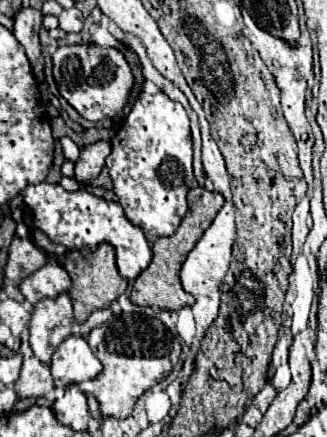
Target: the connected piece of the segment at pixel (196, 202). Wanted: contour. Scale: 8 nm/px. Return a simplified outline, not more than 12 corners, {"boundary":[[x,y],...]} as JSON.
{"boundary":[[204,188],[188,192],[176,234],[152,244],[130,302],[180,310],[194,298],[180,268],[224,206]]}

